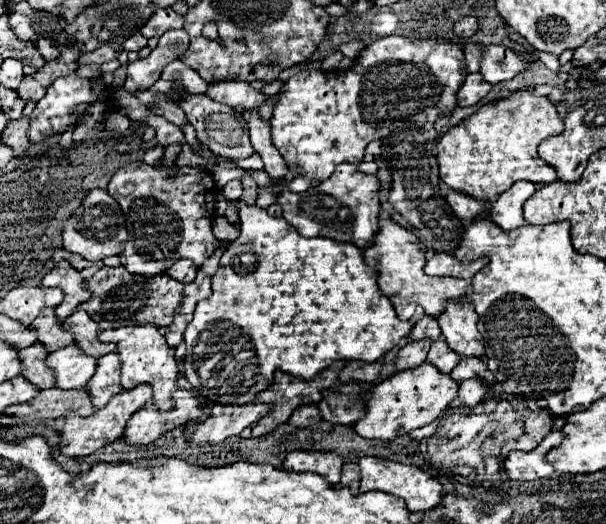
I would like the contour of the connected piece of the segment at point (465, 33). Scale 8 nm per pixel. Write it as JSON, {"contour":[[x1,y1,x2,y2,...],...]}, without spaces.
{"contour":[[466,16,466,18,458,20,458,22,454,24,454,28,452,28,452,32,454,32,458,38,464,38,464,40,470,38,470,36,474,36,476,30,478,30,478,20,472,18,472,16]]}

